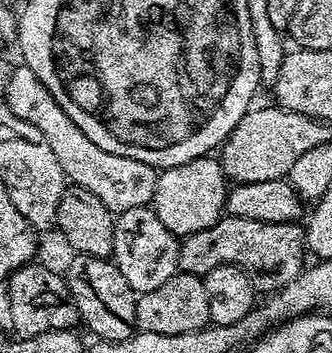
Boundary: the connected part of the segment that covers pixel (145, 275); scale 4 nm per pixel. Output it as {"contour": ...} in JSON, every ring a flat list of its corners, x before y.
{"contour":[[152,206,139,209,127,209,114,218,115,245,111,256,113,263,123,273,127,285,138,295,147,293,151,289,159,289,163,281,178,274,180,242,178,236,173,235,163,221,155,214]]}

